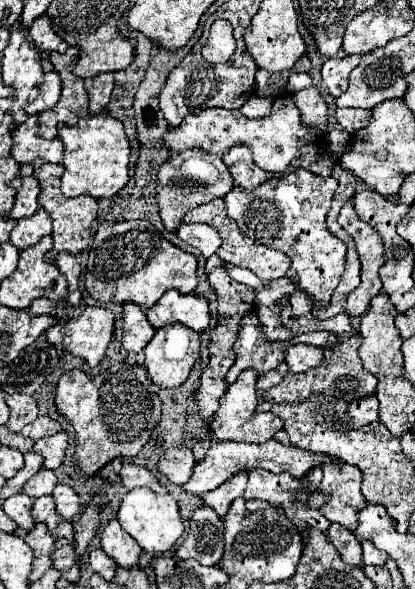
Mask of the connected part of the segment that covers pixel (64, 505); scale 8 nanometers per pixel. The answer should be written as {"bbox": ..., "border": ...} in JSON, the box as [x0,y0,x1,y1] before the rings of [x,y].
{"bbox":[53,485,83,519],"border":[[[57,485],[53,491],[53,501],[55,501],[55,509],[63,519],[73,519],[75,515],[79,515],[83,511],[77,493],[69,487],[69,485]]]}

